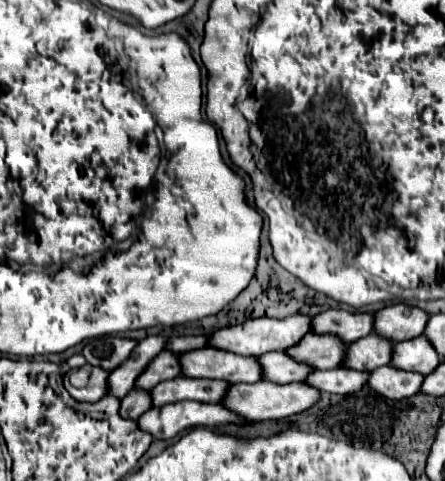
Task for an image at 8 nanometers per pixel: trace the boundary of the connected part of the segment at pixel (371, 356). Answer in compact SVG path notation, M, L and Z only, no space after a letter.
M368 334L362 340L346 346L340 366L360 372L372 372L374 368L390 364L390 348L392 344L388 340L380 340L380 336Z

